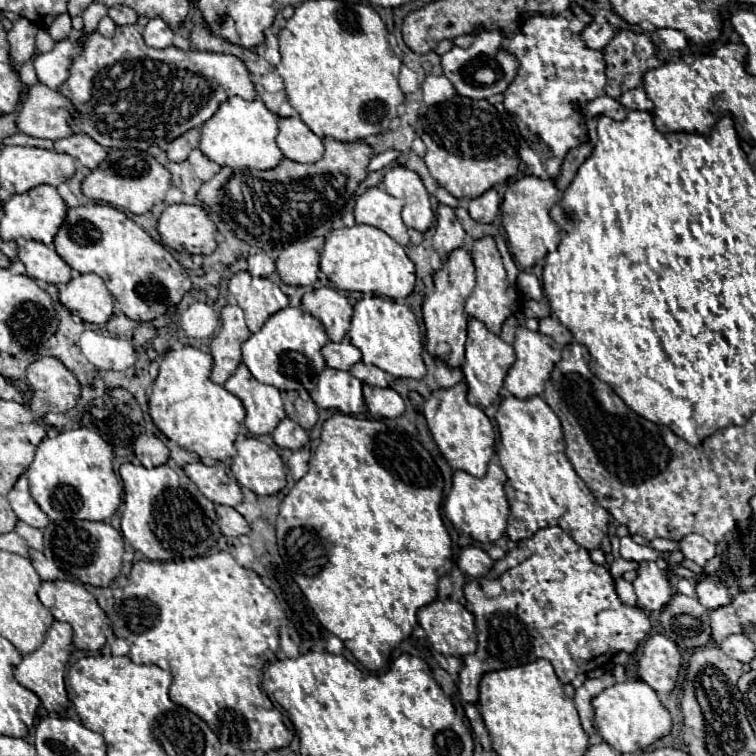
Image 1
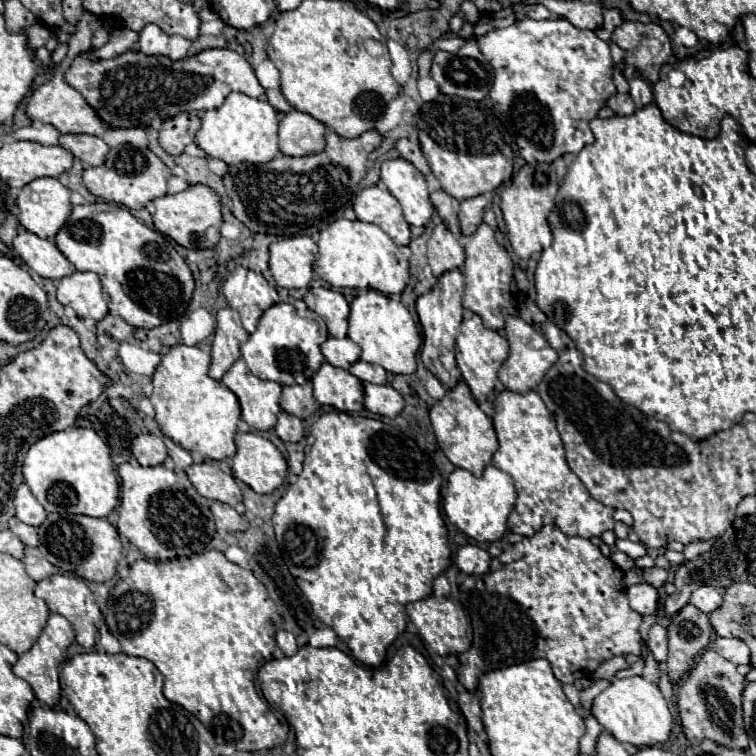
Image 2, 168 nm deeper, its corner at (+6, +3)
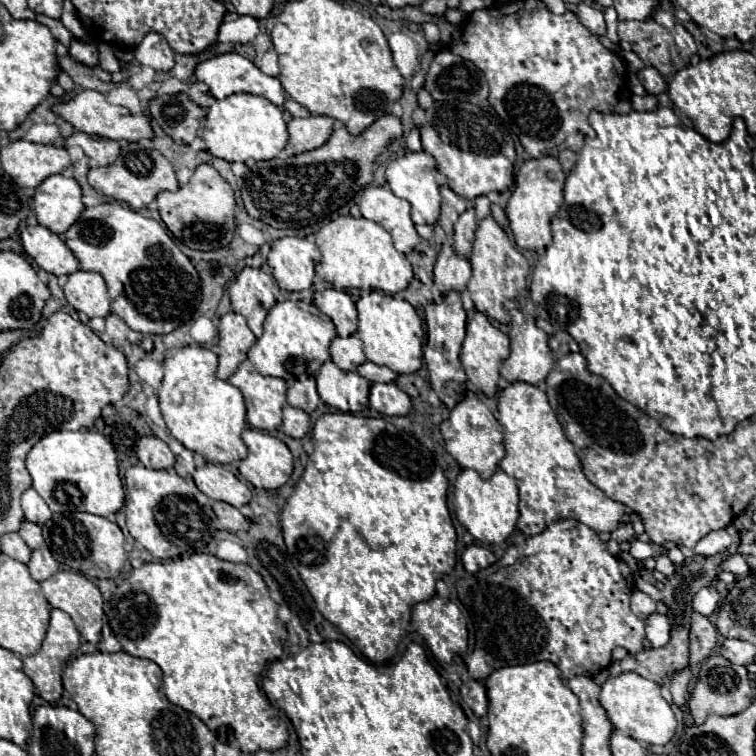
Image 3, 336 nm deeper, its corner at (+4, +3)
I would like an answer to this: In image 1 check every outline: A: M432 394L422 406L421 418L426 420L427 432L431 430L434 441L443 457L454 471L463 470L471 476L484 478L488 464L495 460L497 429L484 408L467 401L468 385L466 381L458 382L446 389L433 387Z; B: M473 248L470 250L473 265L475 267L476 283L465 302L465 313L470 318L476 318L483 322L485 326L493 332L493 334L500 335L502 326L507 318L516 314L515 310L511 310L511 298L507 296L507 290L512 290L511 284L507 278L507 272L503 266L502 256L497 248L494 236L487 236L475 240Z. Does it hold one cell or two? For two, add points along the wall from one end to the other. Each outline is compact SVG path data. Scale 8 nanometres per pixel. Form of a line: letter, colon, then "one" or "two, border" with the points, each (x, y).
A: one
B: one

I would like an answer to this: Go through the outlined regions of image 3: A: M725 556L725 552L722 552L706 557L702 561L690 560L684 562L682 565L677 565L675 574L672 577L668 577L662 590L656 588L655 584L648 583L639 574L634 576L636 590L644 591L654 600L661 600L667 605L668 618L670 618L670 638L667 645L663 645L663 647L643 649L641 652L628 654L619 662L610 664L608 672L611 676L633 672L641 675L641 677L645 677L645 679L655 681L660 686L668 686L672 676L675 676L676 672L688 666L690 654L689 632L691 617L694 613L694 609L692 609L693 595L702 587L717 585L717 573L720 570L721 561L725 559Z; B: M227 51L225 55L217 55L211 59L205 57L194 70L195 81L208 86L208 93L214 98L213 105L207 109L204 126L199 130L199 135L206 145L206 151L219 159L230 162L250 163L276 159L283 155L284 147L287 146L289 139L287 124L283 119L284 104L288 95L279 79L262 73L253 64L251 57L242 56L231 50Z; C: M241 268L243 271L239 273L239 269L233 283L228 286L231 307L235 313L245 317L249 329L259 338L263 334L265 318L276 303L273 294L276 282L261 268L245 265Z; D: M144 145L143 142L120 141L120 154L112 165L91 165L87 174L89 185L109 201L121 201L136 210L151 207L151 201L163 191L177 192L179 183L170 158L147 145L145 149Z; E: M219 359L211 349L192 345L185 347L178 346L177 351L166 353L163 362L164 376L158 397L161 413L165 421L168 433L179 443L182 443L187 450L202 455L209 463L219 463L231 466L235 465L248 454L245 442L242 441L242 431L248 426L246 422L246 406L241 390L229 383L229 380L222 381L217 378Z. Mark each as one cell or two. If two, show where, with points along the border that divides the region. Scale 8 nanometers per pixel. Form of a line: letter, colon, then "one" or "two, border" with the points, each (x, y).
A: one
B: two, border (214, 100), (224, 98), (235, 92), (249, 92), (264, 96), (283, 108)
C: one
D: one
E: one

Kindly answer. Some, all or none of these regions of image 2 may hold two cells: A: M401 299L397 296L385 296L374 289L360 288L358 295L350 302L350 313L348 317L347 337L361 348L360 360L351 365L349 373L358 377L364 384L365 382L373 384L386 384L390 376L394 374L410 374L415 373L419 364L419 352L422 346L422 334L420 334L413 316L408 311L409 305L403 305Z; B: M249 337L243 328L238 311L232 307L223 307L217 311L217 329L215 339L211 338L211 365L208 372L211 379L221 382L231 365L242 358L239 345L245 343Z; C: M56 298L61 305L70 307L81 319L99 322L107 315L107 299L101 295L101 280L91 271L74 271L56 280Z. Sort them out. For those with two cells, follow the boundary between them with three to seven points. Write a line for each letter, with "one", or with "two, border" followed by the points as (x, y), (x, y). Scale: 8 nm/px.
A: two, border (360, 360), (382, 366), (389, 376)
B: one
C: one

